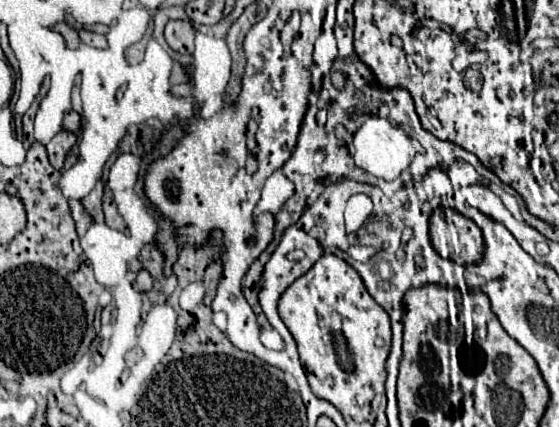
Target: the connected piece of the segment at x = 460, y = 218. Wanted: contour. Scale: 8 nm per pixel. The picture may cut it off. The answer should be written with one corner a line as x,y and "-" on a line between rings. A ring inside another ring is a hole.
439,207
429,217
429,237
443,259
477,263
481,259
481,229
455,209

